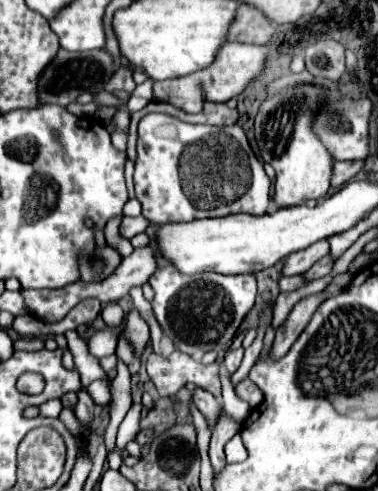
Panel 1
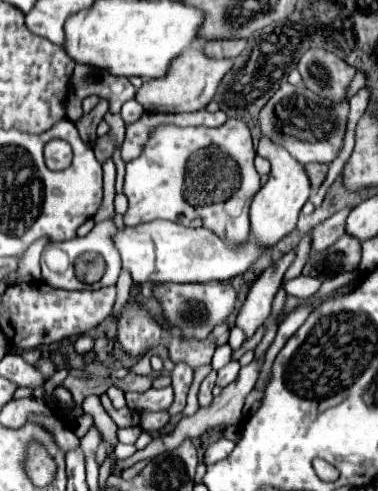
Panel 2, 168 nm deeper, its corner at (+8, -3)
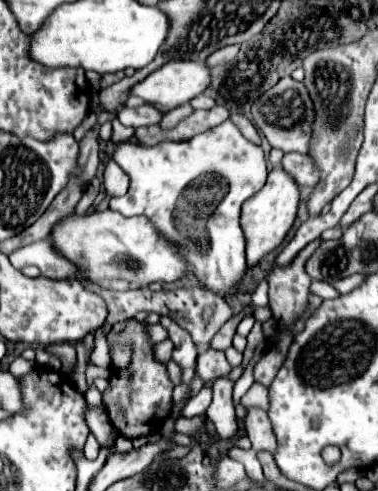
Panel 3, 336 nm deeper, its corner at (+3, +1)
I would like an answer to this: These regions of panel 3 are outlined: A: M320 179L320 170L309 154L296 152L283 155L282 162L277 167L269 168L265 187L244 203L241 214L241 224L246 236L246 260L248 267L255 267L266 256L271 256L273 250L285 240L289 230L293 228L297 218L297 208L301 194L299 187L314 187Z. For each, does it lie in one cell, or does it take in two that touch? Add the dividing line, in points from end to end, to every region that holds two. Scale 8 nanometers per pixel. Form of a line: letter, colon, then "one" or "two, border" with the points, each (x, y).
A: two, border (281, 164), (290, 175), (299, 186)

